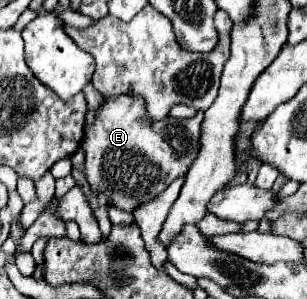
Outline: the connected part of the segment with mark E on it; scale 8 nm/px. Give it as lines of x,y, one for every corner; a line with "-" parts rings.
117,95
105,97
99,111
95,113
95,121
85,129
85,141
81,145
85,153
85,179
91,187
93,195
103,195
105,201
117,209
133,213
137,207
155,199
163,193
179,175
189,171
189,165
197,157
199,149
199,133
201,133
203,113
199,111
193,119
175,119
165,117
161,121
151,121
145,111
139,111
137,95

